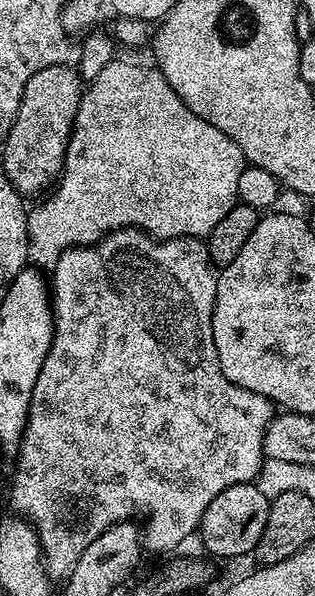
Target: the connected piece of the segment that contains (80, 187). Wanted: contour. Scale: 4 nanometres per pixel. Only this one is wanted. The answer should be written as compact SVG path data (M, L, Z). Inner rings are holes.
M112 61L109 65L105 65L105 69L101 69L101 73L97 73L97 77L86 84L83 99L77 109L75 124L67 142L62 174L50 188L49 194L40 198L36 202L40 203L35 208L32 206L28 210L27 258L36 268L54 268L61 253L65 253L70 247L87 247L91 243L99 242L113 231L122 231L125 227L138 227L140 231L147 232L153 239L203 239L213 229L213 225L217 225L217 221L221 221L221 217L225 217L225 213L229 213L229 209L235 207L239 198L237 181L241 181L241 173L245 166L239 146L229 137L225 137L225 133L221 133L217 125L209 125L209 121L197 117L197 113L193 113L193 109L189 109L189 105L185 105L185 101L177 97L173 85L165 81L158 67L154 65L142 67L139 63L119 62Z

